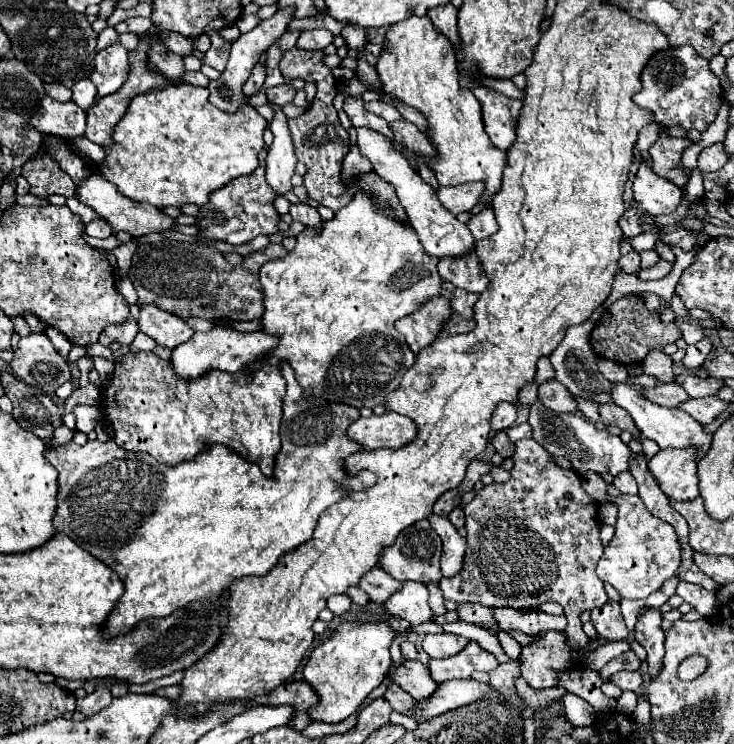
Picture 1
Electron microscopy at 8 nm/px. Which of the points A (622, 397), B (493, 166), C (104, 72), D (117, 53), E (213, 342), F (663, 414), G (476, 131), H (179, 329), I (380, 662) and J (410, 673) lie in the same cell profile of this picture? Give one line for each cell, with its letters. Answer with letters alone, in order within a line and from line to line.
A F
B G
C D
E
H
I
J

